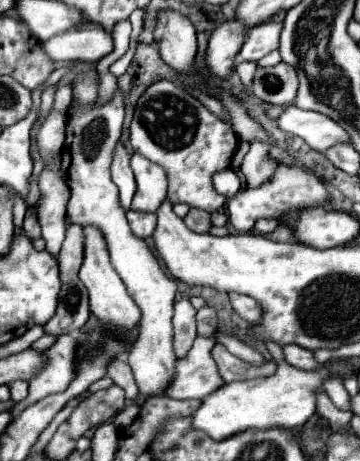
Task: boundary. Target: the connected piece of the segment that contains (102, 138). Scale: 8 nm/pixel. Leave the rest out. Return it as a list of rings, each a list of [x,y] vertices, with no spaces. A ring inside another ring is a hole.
[[[120,90],[116,92],[114,100],[104,106],[80,106],[72,114],[66,126],[66,146],[62,150],[62,172],[66,184],[70,186],[70,202],[68,202],[68,216],[72,222],[80,226],[96,226],[102,230],[112,266],[118,276],[126,282],[128,292],[132,294],[134,302],[142,310],[140,332],[136,338],[134,348],[130,350],[128,364],[136,378],[136,384],[142,396],[150,398],[156,394],[164,394],[170,386],[174,372],[176,372],[176,354],[174,354],[174,332],[172,332],[172,308],[176,296],[176,280],[166,276],[160,268],[160,262],[146,246],[142,238],[136,238],[126,222],[126,210],[120,206],[116,184],[110,180],[110,162],[112,150],[120,140],[124,120],[124,102]]]

